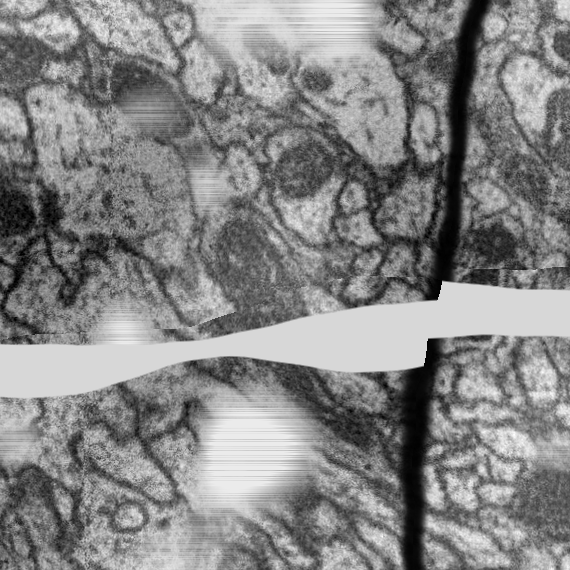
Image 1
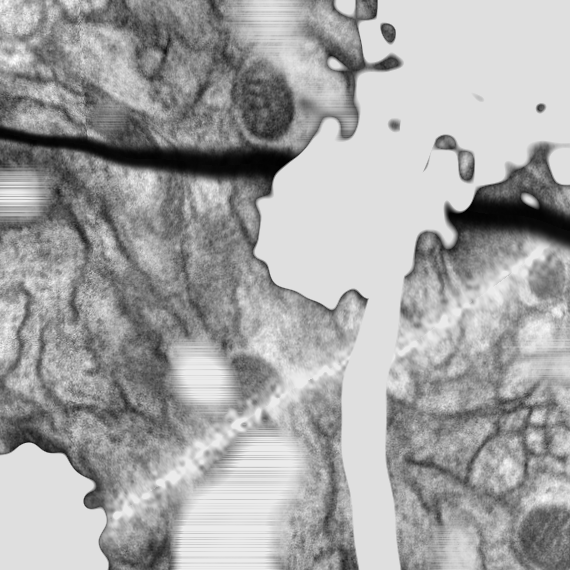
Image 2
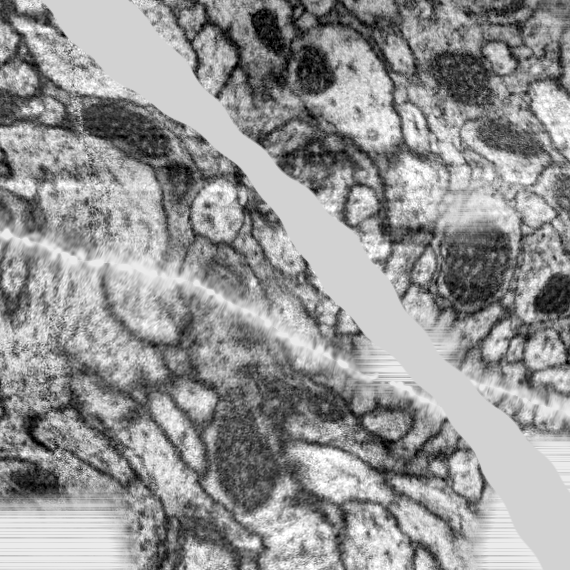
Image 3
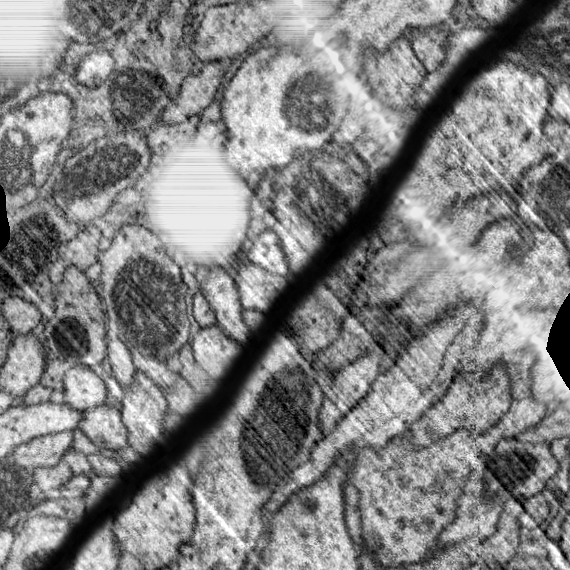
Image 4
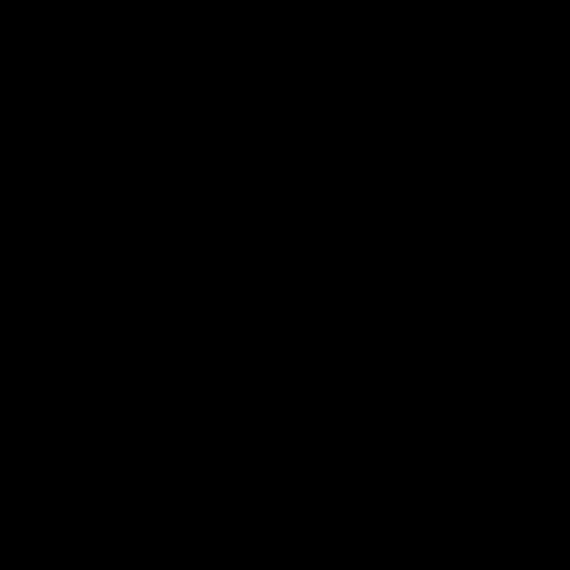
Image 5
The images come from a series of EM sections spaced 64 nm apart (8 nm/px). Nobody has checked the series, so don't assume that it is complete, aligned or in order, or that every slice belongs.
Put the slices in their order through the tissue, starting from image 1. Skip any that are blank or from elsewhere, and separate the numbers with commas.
1, 3, 4, 2

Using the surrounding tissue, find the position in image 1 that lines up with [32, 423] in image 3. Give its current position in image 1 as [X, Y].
[64, 432]

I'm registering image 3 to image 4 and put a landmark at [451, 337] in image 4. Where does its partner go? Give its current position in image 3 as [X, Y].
[68, 366]

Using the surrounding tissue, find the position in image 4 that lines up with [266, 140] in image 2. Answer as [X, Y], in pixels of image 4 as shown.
[312, 134]

